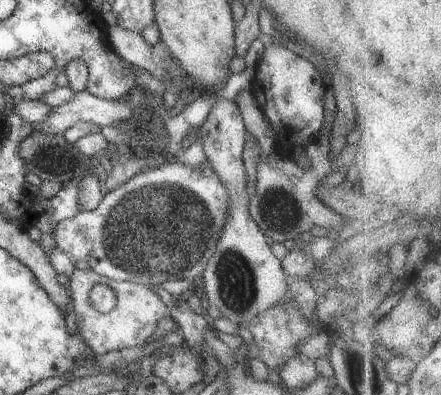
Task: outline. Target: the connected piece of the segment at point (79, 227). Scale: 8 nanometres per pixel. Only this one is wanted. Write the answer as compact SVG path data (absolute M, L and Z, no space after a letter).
M175 158L173 162L163 163L158 167L151 167L135 174L121 186L109 191L101 199L97 208L90 211L81 211L67 220L61 220L61 222L59 222L55 227L52 235L57 243L57 248L70 255L74 261L87 260L91 264L90 268L95 272L116 281L129 281L138 285L153 286L167 281L178 281L179 279L197 280L206 269L209 259L215 252L218 240L221 238L221 233L223 232L226 223L226 213L230 207L228 202L229 193L227 185L213 170L212 164L209 160L204 161L198 168L193 168L193 166L185 165L182 161L179 161L179 158Z

